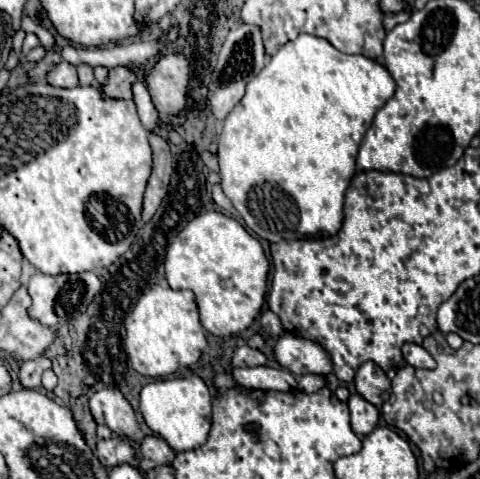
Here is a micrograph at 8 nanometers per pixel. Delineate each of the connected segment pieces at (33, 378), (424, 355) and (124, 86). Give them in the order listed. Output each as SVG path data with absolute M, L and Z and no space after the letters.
M40 357L40 361L26 361L26 363L22 363L20 365L20 373L18 373L18 379L20 379L22 387L38 389L42 373L46 369L50 369L50 367L52 367L52 361L46 359L46 357Z
M408 343L408 345L404 345L402 353L404 353L404 359L412 367L418 367L418 369L434 369L436 367L436 361L432 359L432 355L422 345Z
M126 65L112 67L112 69L108 69L106 83L98 85L98 89L108 99L134 99L132 85L138 81L136 75L138 73L134 69L130 69L130 67L126 67Z

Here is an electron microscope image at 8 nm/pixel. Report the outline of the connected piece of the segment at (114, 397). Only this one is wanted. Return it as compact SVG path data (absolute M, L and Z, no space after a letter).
M102 389L90 397L90 413L98 425L106 425L116 435L140 441L144 435L138 427L130 403L118 389Z

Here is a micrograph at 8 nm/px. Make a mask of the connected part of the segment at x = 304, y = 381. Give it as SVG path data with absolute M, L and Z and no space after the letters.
M302 375L302 377L298 377L298 385L306 393L316 393L328 385L328 379L324 375Z

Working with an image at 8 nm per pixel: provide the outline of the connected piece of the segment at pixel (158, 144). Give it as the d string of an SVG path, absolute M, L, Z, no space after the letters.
M154 131L148 135L148 139L150 139L152 153L154 153L154 167L152 167L152 175L150 175L146 193L144 193L144 209L142 209L144 221L148 221L160 207L162 199L168 193L170 175L172 175L172 153L170 153L168 141L156 135Z

